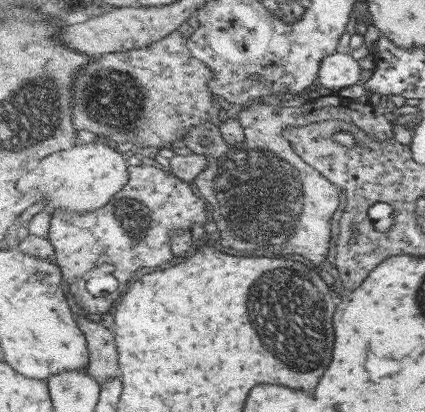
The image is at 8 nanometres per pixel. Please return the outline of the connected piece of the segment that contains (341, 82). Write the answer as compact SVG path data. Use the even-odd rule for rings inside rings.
M346 50L336 51L328 56L320 65L320 75L318 76L318 86L324 86L333 92L351 87L361 79L361 65L359 61L353 59Z

